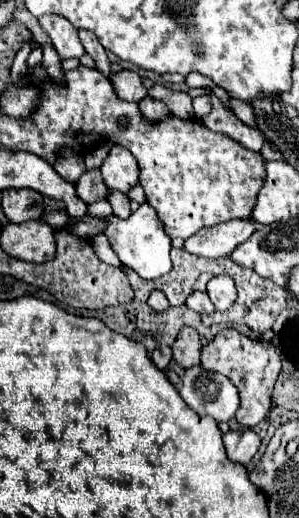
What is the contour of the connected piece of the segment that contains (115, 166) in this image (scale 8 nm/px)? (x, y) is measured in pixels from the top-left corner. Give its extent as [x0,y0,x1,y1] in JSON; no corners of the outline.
[101,146,139,193]

